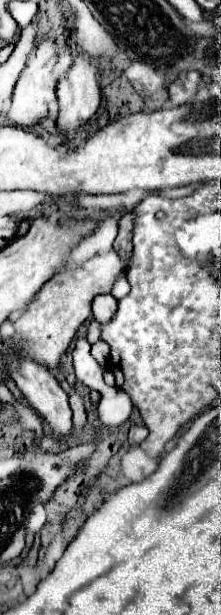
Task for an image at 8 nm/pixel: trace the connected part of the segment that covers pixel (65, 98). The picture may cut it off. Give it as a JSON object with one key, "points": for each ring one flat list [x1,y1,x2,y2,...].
{"points":[[77,55,65,77,57,85,59,119,63,133,77,131,87,119,95,115,101,101,101,87,97,83,97,63,87,55]]}

